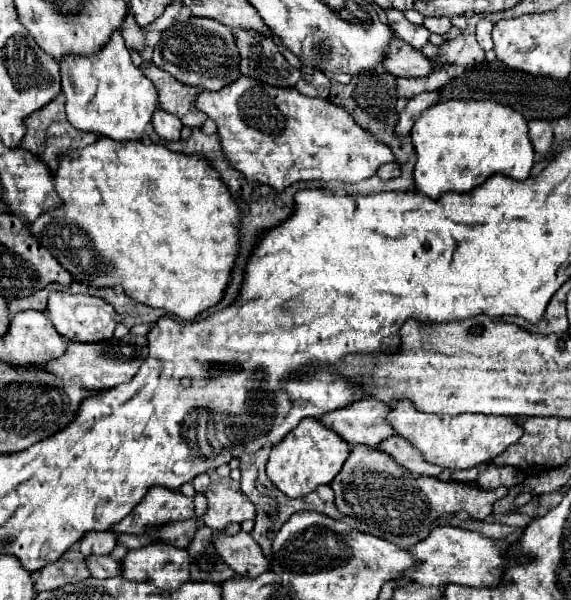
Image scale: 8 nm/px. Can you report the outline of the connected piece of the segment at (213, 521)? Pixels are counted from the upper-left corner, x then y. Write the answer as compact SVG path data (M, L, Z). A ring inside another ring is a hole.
M212 483L206 489L206 499L208 509L198 521L212 531L224 531L230 523L242 523L256 517L254 505L242 491L232 491L220 483Z

